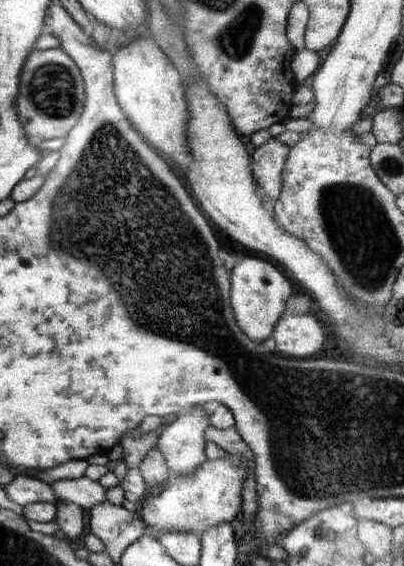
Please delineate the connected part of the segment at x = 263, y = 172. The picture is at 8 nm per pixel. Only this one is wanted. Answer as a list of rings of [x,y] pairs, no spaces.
[[[270,137],[261,146],[250,153],[250,171],[256,184],[266,192],[273,202],[280,193],[282,177],[280,170],[284,166],[290,147]]]

